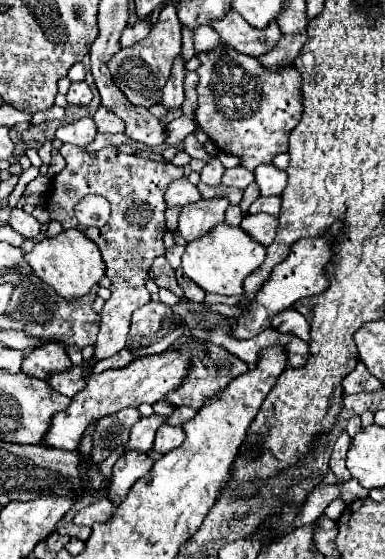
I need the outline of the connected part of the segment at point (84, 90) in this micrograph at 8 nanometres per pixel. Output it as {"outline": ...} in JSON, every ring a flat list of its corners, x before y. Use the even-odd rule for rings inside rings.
{"outline":[[85,81,71,83,71,87,67,91,67,101,71,105,85,105,87,107,91,103,91,99,93,99,93,93,91,93,91,89,89,89,89,85]]}

